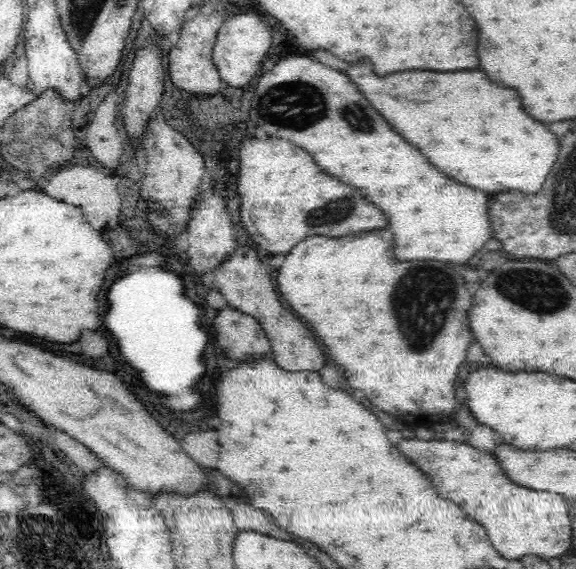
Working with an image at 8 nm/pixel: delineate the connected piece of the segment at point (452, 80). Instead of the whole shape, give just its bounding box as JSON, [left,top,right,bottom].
[347,61,559,193]

